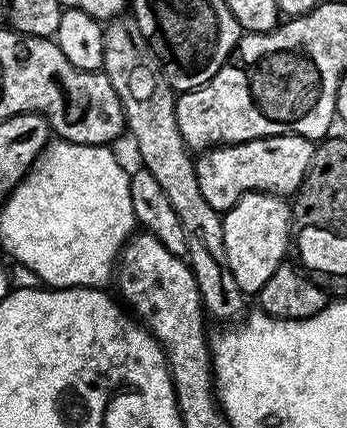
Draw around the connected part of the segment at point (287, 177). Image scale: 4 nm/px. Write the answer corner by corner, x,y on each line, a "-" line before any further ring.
268,135
245,143
230,143
211,148
195,160
198,189
215,211
228,211
251,191
266,191
281,197
300,190
307,177
314,150
313,140
297,135

